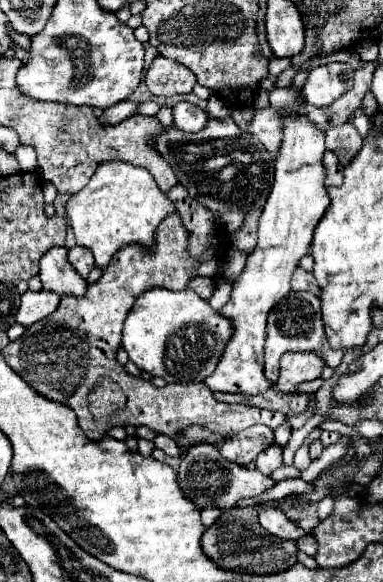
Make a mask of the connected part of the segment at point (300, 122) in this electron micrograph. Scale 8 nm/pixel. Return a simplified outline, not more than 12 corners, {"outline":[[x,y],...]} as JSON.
{"outline":[[286,108],[258,244],[218,310],[234,332],[212,392],[258,394],[266,318],[328,208],[324,134]]}

